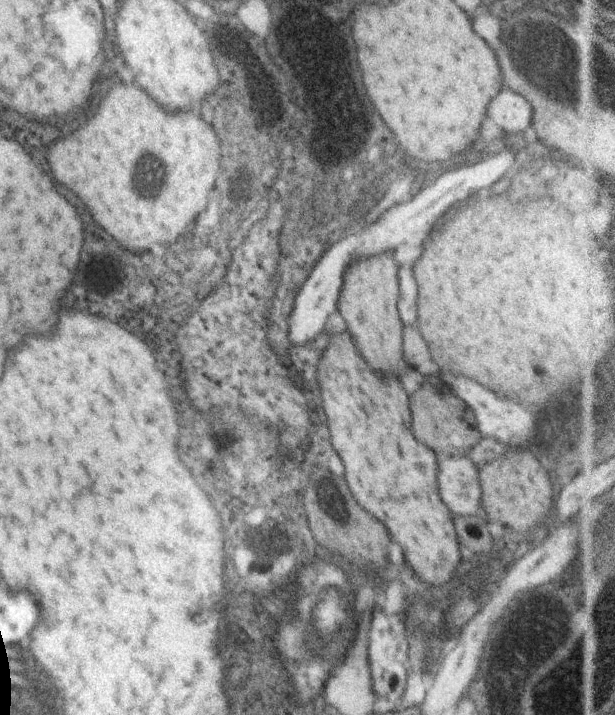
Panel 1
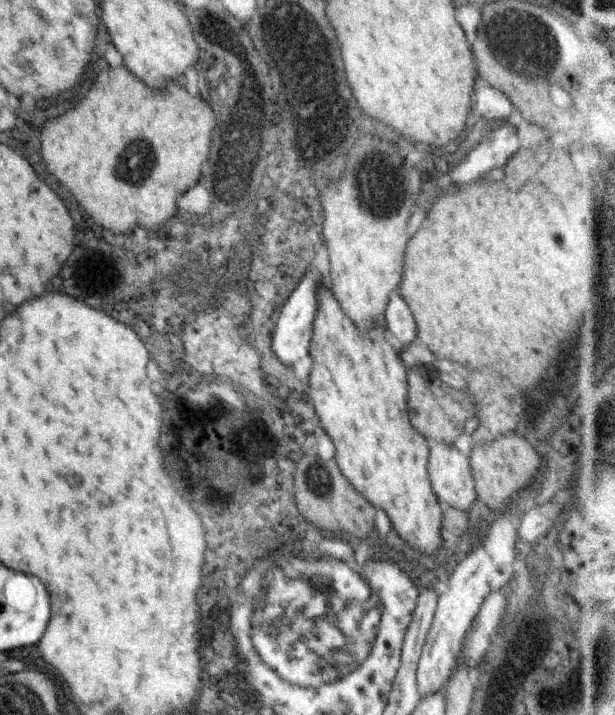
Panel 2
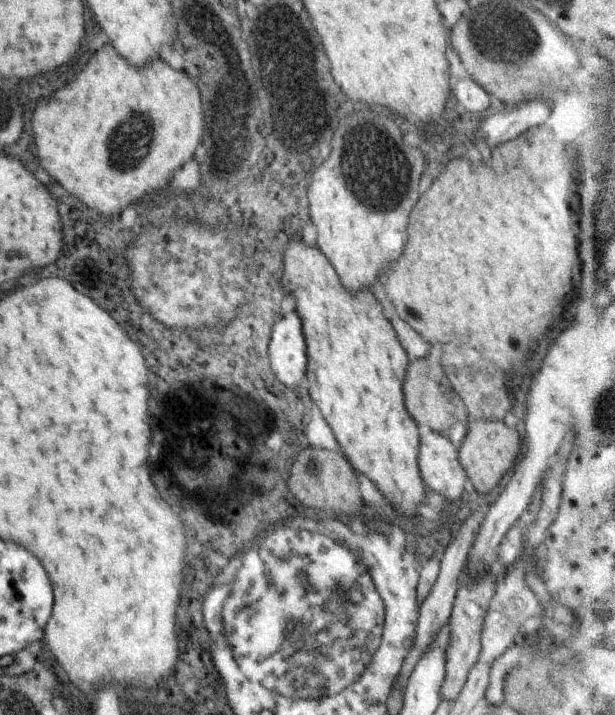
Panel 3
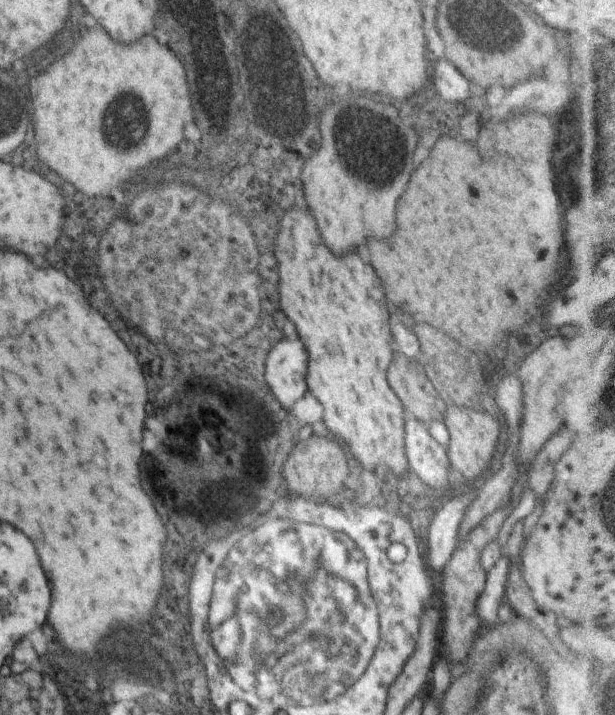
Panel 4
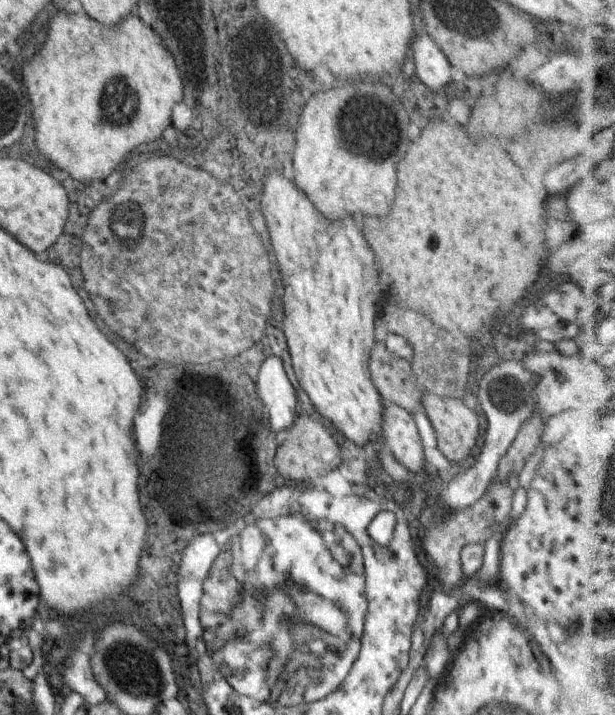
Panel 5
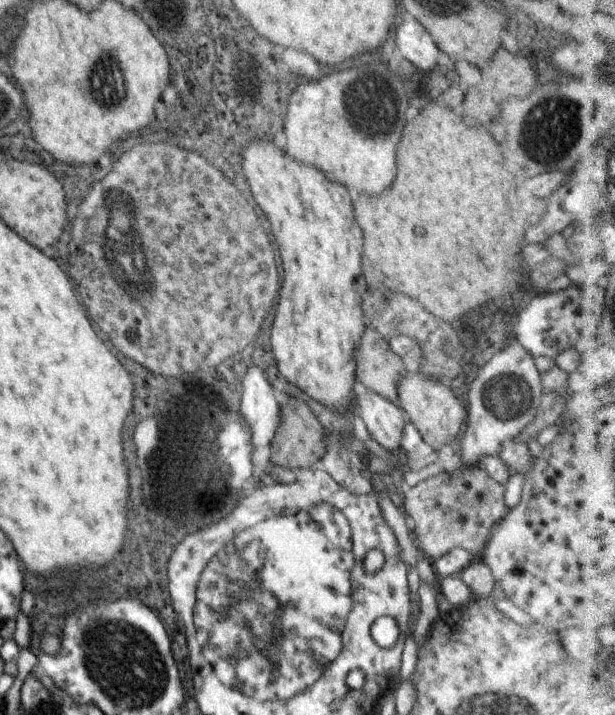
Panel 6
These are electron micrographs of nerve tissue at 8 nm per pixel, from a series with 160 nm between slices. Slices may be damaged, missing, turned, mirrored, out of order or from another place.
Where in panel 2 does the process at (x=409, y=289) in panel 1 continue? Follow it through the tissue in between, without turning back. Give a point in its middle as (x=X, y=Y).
(x=399, y=319)

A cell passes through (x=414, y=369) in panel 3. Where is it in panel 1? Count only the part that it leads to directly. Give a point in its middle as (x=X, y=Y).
(x=440, y=419)

